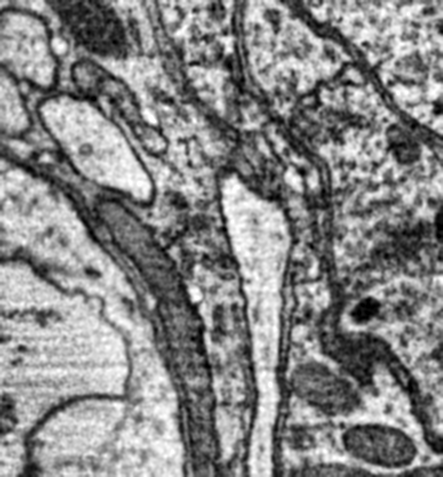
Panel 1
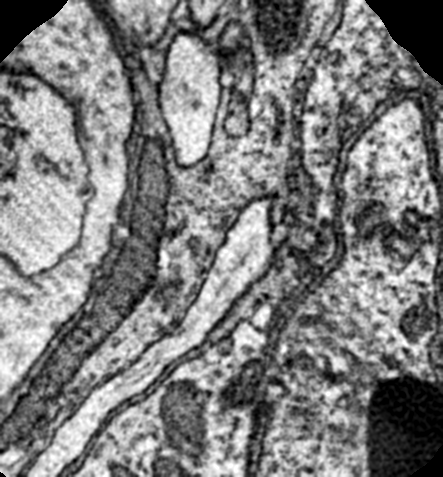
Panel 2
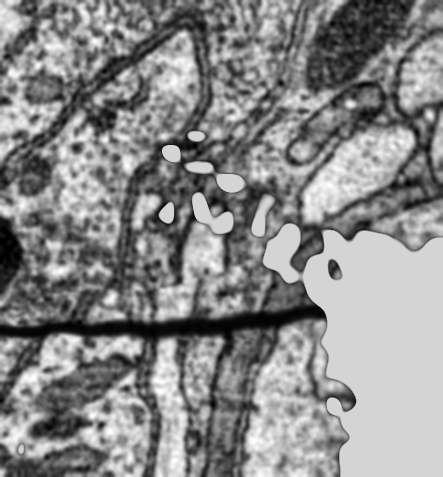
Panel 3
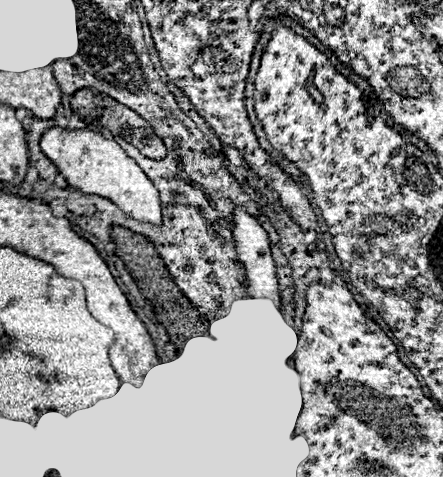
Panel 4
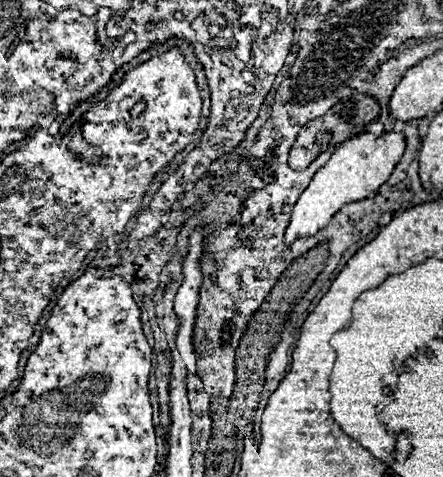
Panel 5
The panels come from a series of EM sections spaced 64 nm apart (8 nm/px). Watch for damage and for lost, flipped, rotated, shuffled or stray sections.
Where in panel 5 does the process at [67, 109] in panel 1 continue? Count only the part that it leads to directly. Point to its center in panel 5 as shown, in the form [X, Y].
[355, 170]

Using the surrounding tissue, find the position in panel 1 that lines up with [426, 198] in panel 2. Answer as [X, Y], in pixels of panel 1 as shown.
[334, 63]

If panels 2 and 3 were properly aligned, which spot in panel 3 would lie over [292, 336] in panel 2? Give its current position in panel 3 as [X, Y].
[105, 278]

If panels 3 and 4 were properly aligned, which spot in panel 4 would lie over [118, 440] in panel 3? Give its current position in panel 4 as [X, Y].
[323, 455]

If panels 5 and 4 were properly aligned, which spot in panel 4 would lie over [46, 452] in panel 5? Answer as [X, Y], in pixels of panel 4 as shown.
[405, 455]

